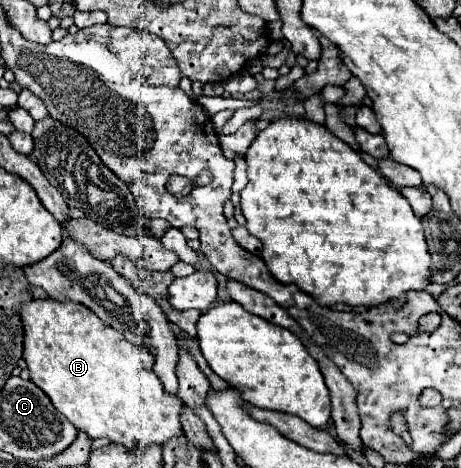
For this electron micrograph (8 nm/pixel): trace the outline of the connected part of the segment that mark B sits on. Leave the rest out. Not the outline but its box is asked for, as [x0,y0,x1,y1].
[19,300,185,452]

